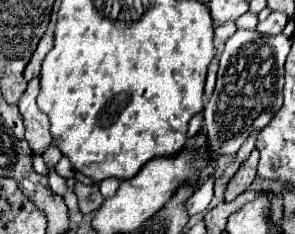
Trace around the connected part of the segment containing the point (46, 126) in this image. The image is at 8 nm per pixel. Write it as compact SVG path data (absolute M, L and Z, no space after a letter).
M34 77L30 79L24 95L18 101L18 109L24 117L24 125L26 125L26 141L30 143L30 149L36 155L42 155L44 149L52 143L52 135L50 135L50 121L48 117L36 107L36 95L40 89L40 79Z

